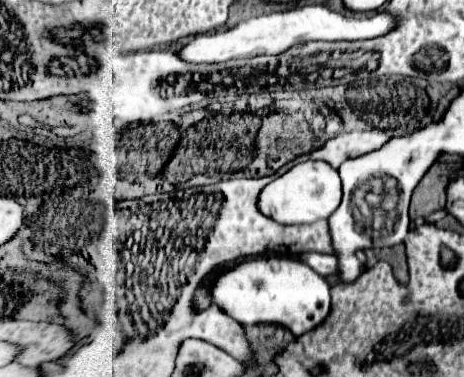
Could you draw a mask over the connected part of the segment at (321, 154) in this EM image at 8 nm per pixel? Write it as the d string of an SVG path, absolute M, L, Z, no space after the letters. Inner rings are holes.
M371 128L364 132L348 132L348 134L344 132L344 134L338 134L336 138L326 140L326 144L322 144L318 150L294 158L286 166L282 166L280 172L288 170L290 166L296 166L298 162L304 162L304 160L324 160L332 168L338 168L348 158L356 158L356 156L362 156L366 152L380 148L384 142L388 142L388 138L390 136L379 128Z

